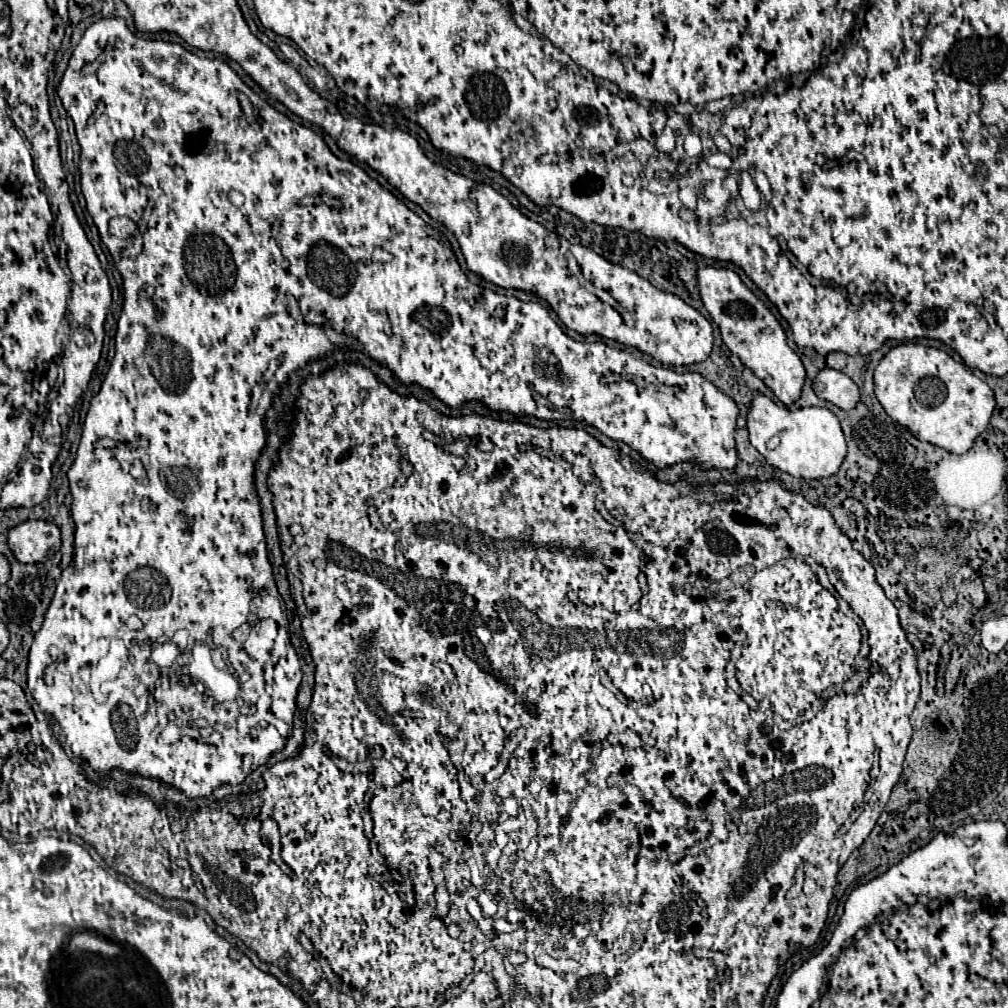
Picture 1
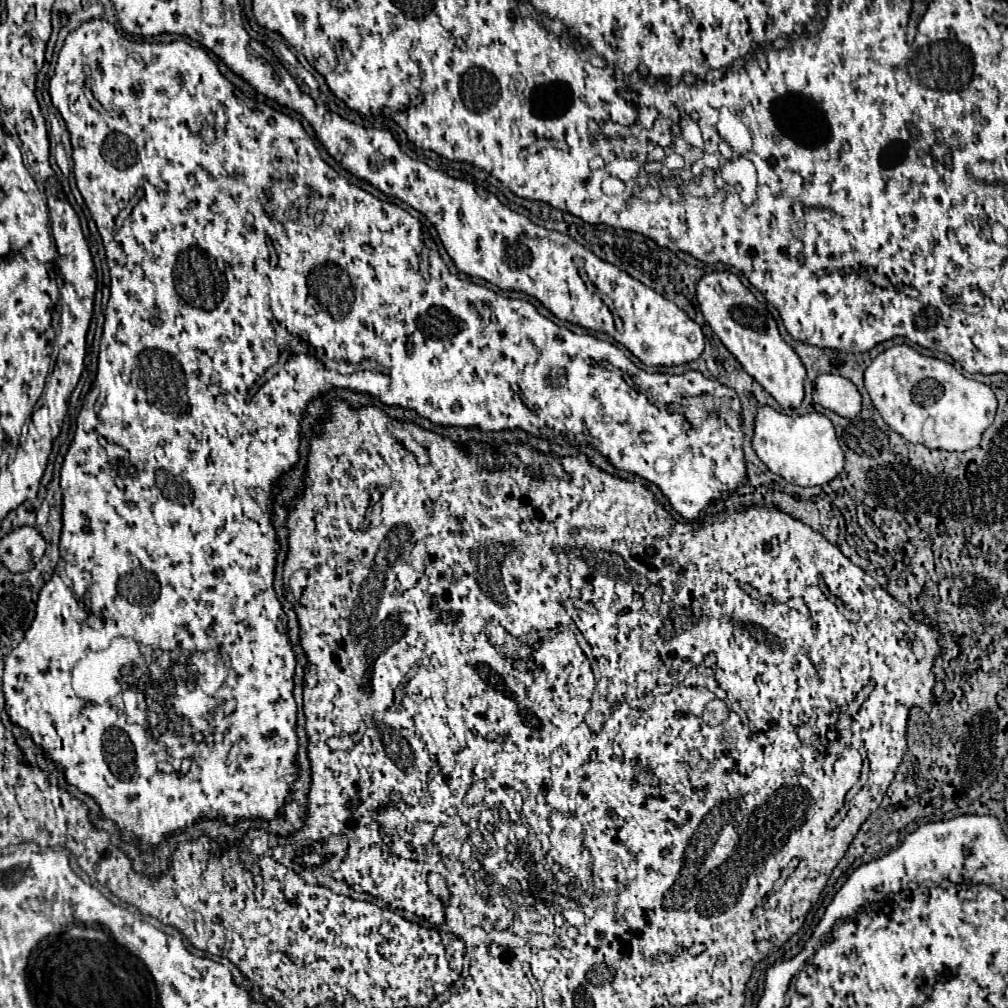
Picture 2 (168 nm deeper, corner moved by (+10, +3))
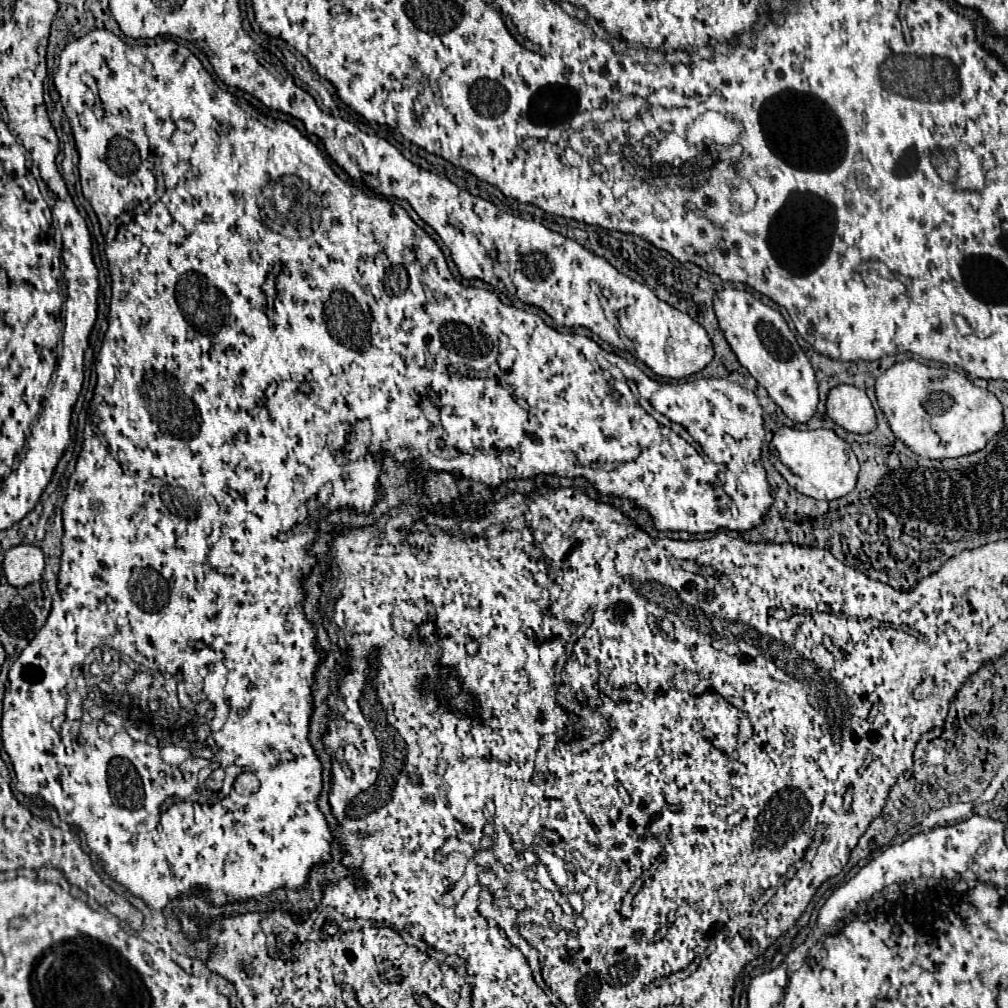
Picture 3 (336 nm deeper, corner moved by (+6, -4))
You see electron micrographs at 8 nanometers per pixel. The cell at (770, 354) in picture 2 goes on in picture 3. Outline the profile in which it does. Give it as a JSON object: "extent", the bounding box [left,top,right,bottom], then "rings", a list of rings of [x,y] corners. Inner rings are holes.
{"extent":[712,286,818,424],"rings":[[[732,286],[718,288],[712,304],[720,330],[724,332],[740,364],[768,390],[770,398],[790,420],[806,424],[818,404],[816,376],[780,312],[762,304],[750,292],[736,290]]]}

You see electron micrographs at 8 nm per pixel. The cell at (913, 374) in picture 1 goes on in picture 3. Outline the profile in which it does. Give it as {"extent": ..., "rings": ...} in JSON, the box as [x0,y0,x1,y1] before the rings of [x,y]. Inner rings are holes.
{"extent":[876,360,1004,460],"rings":[[[902,360],[884,370],[876,378],[876,398],[882,414],[886,416],[894,436],[902,440],[912,452],[922,458],[938,460],[938,458],[958,458],[966,454],[974,454],[982,450],[994,434],[1000,432],[1004,426],[1002,422],[1002,404],[1000,400],[984,390],[974,386],[964,374],[950,370],[950,368],[932,368],[920,364],[916,360]]]}

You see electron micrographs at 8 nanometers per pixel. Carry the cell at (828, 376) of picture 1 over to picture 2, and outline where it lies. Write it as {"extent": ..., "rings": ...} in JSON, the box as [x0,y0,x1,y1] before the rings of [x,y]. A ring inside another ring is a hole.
{"extent":[814,375,862,417],"rings":[[[818,375],[814,383],[814,401],[840,417],[856,417],[862,409],[862,397],[856,385],[842,375]]]}

